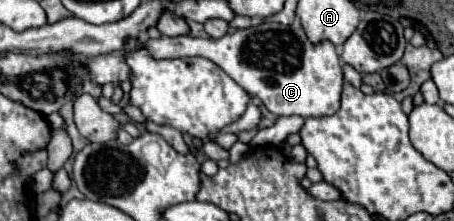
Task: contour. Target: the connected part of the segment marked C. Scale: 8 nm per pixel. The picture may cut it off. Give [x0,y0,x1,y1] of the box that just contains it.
[139,22,343,116]

